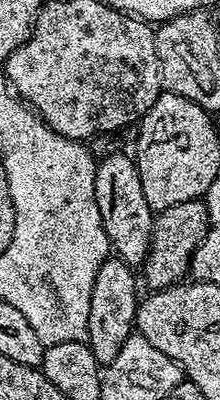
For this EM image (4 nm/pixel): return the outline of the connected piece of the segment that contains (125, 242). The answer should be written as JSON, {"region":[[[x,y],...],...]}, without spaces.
{"region":[[[115,151],[98,160],[95,169],[95,196],[97,209],[101,209],[101,221],[105,225],[110,250],[124,259],[133,269],[142,268],[147,262],[155,215],[149,201],[145,201],[145,189],[141,189],[141,177],[130,154]]]}

